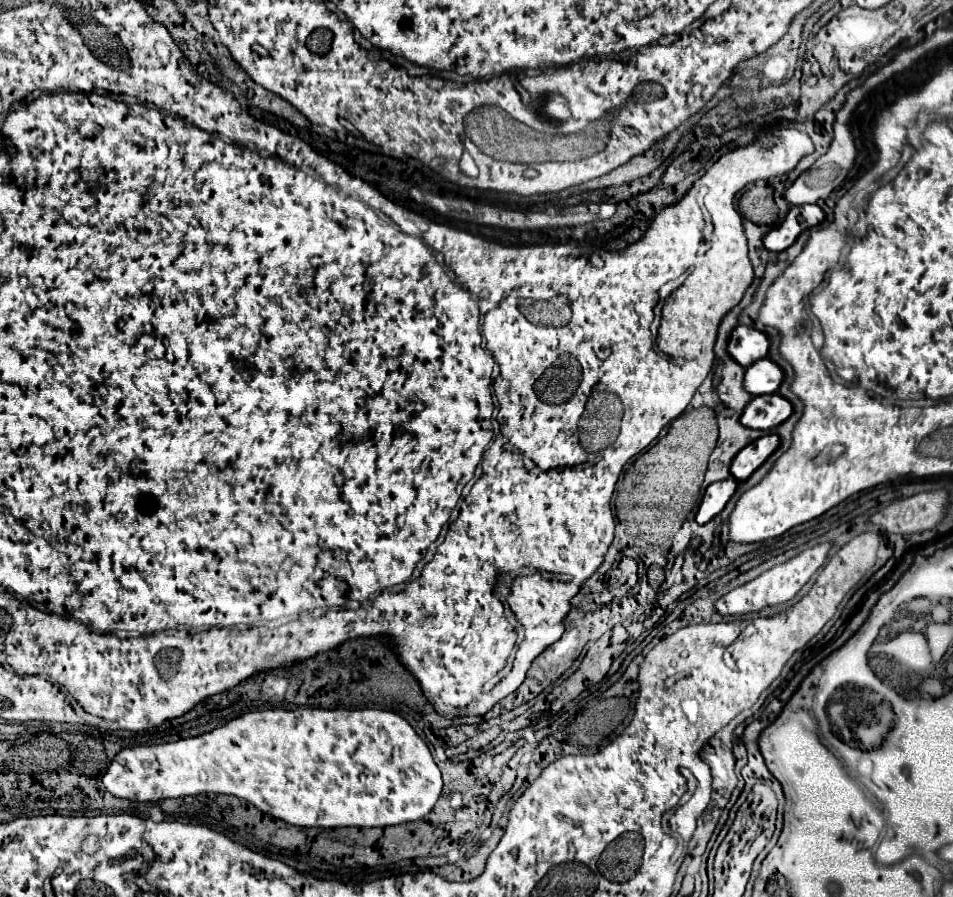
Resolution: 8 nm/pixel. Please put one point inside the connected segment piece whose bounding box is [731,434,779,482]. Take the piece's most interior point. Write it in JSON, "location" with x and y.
{"location":[745,462]}

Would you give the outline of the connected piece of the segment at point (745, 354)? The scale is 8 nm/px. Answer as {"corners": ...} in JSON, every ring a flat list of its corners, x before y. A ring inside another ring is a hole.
{"corners":[[735,326,727,342,729,356,743,368,753,364,755,360,765,358,767,348,769,348,769,338,763,332,747,326]]}

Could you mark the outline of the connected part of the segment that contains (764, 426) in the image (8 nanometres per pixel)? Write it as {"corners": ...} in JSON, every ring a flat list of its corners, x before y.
{"corners":[[765,394,755,396,743,410,739,422,745,428,753,430,773,430,781,422,785,422,791,416,791,404,781,398,779,394]]}

